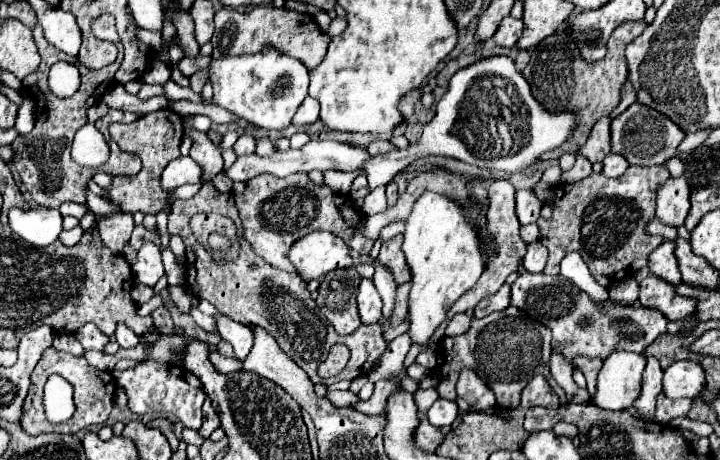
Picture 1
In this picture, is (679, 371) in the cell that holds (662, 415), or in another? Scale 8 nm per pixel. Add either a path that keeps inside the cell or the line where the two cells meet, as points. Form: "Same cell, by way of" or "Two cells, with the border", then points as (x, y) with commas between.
Two cells, with the border (663, 393), (666, 394), (668, 398), (671, 399), (689, 398), (689, 401), (693, 401)

